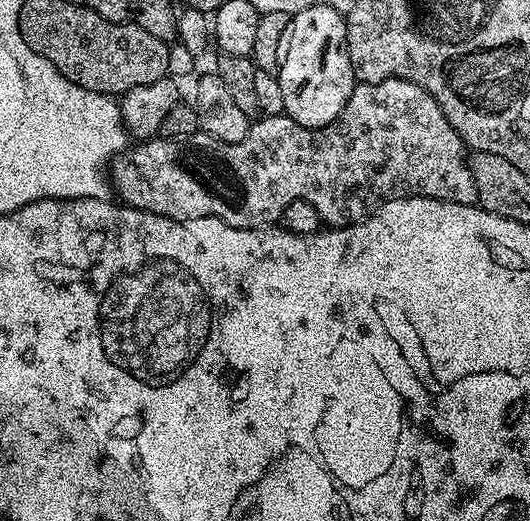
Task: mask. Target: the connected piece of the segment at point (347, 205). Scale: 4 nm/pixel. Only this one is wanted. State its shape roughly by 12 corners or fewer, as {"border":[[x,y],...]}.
{"border":[[402,78],[327,126],[261,116],[238,142],[138,141],[122,203],[326,227],[396,198],[477,202],[467,147]]}

